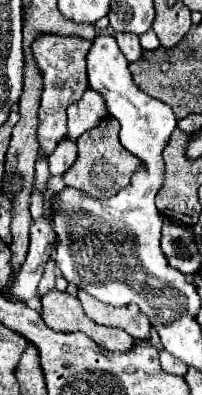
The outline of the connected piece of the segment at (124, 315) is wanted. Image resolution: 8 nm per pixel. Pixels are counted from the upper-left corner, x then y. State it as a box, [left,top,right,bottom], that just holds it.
[77,289,151,339]

